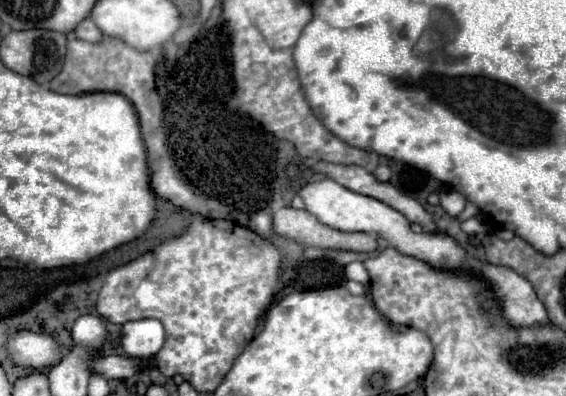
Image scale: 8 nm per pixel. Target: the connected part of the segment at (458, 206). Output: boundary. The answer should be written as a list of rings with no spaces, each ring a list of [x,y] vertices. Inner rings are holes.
[[[442,190],[440,192],[440,206],[446,210],[446,214],[456,218],[464,210],[466,198],[454,190]]]

